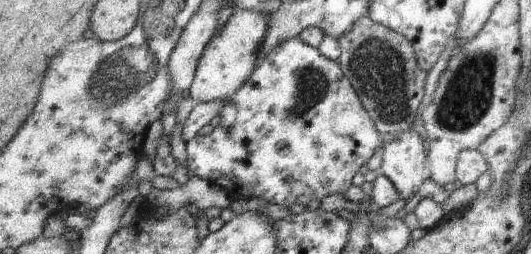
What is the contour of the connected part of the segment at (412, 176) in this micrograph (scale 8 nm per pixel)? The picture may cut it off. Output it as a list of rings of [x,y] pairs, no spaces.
[[[399,132],[393,142],[383,146],[382,163],[378,172],[388,176],[403,200],[411,204],[423,180],[429,177],[427,140],[419,132]]]

